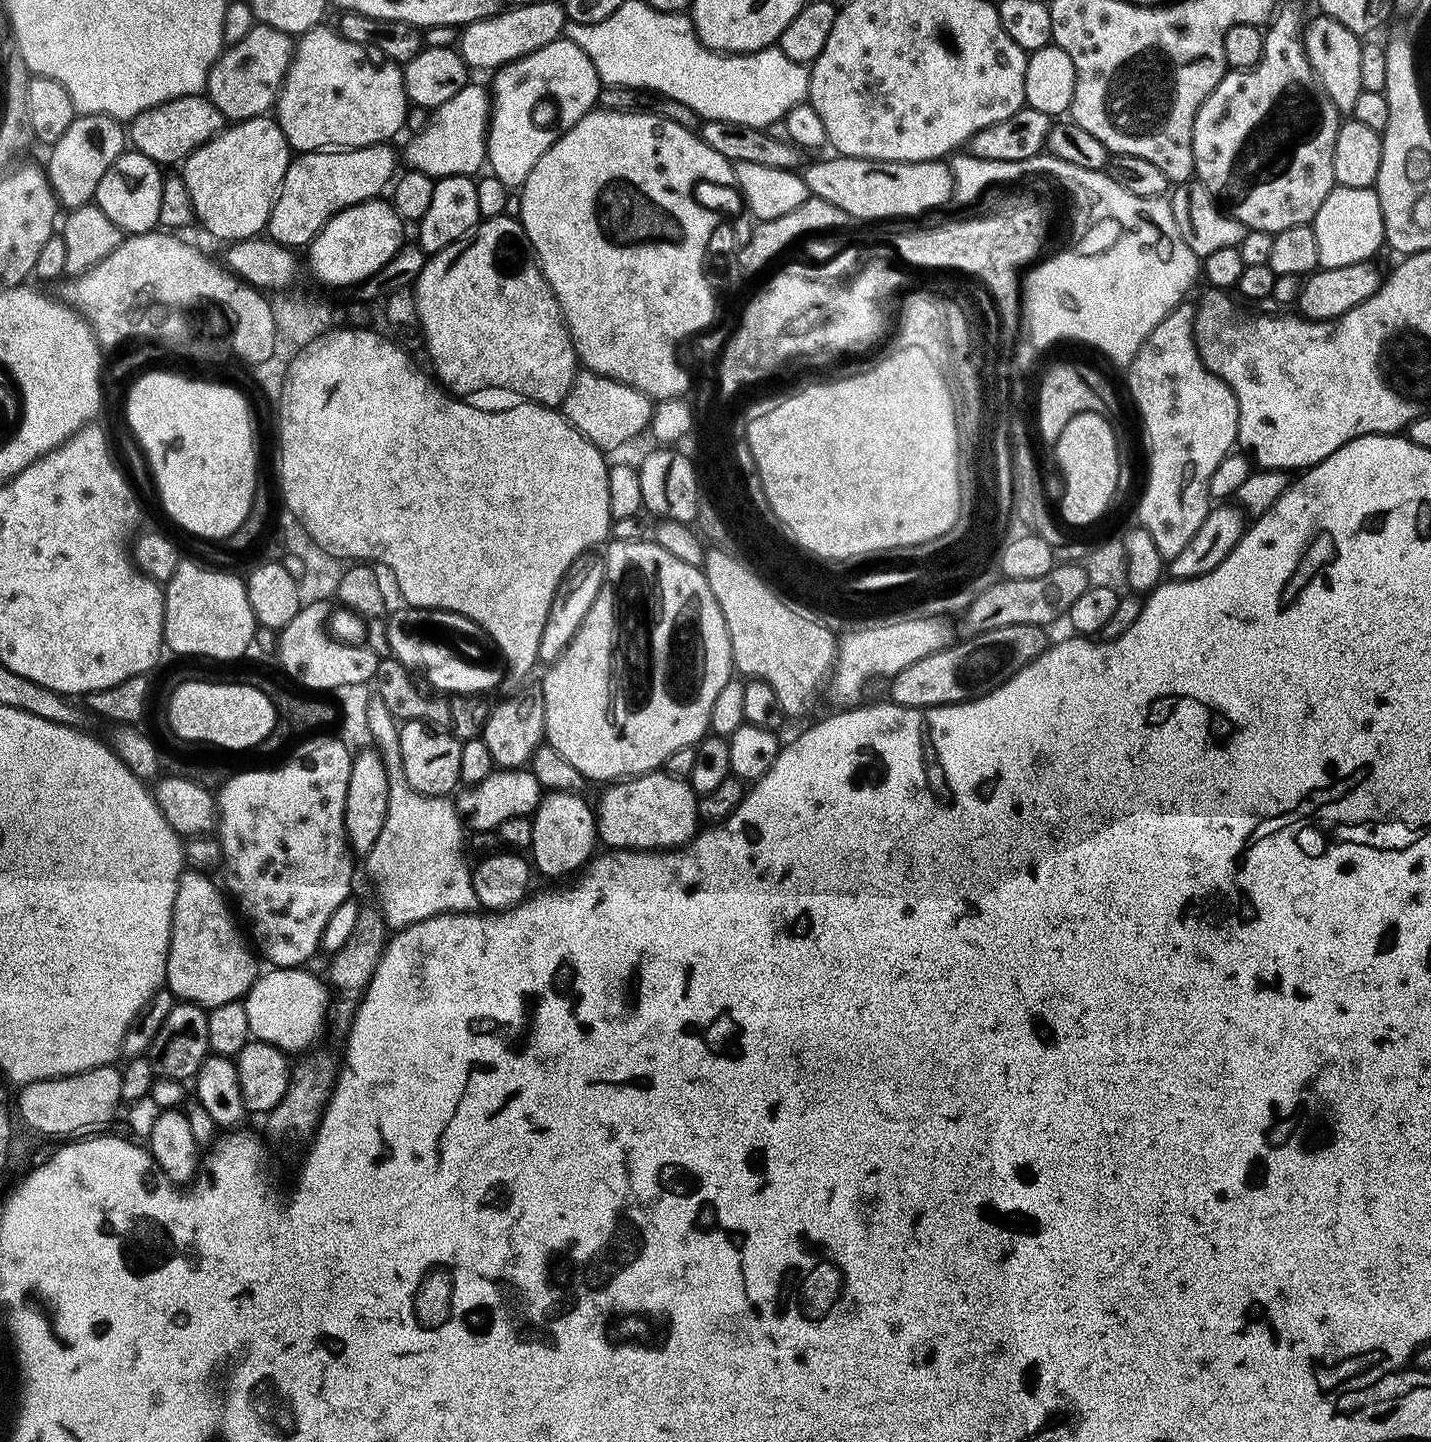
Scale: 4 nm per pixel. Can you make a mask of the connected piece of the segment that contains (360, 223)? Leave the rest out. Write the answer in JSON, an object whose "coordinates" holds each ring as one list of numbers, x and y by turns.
{"coordinates":[[377,198,350,206,329,218,307,245,312,272,332,288,348,288,351,284,360,286,396,256,406,240,404,228,405,221,400,219,387,199]]}

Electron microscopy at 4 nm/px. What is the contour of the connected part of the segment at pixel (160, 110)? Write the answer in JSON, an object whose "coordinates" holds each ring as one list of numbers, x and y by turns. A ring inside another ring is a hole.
{"coordinates":[[201,94,174,98,170,102,162,102,150,110,140,112,127,125,126,136,135,151,146,154,146,158,156,164,179,165,194,150,198,150,198,146,210,142,219,132,223,132,225,127,222,110,218,110,218,106,214,106,214,102,210,102,207,95]]}

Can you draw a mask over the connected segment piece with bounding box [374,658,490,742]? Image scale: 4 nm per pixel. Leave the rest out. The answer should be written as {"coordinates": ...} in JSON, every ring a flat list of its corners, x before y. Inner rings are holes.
{"coordinates":[[396,658,381,659,378,670,376,671,376,679,374,681,374,692,384,703,384,708,389,717,395,718,397,721,405,720,426,720,437,726,448,726,452,716,456,719,456,728,454,727,454,735,457,740,465,742,467,740,475,740,484,731,484,722,488,719,490,711,489,705,484,705,483,699,476,698,473,704,467,704,467,699,460,698,453,710,444,700,439,700,436,696,427,696,424,692,416,689,416,684,412,681,412,676,399,664,398,661,392,660]]}

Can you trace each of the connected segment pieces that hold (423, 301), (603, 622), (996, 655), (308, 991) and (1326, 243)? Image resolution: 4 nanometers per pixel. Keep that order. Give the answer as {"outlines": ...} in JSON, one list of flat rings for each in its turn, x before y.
{"outlines":[[[511,215,489,216,481,219,480,223,464,237,463,240,454,242,446,246,440,252,429,255,425,262,424,269,417,278,414,291,418,302,418,316,422,318,424,327,424,343,426,353,432,359,432,364,436,367,434,376,437,381,449,393,455,394,460,398,471,397,471,392,480,392,483,388,509,388,512,392,517,392,517,397,523,398,528,402,547,404,549,406,563,405,566,394,572,388,573,382,578,375,578,357,576,355,576,344,572,336,568,333,568,324,564,321,564,315,560,309,560,303,556,300,556,295,552,292,552,287,546,282,544,272,533,252,531,244,528,243,528,236,524,233,524,228,520,225,519,219]],[[655,539,614,540,602,552,605,576,601,589,598,590,593,605,590,606,589,612,577,630,575,639,569,642,559,659,547,669,549,672,545,674,544,685,542,685,544,735,547,743,556,748,558,754,562,754,562,758,566,758,566,762,570,762,570,766,574,766,574,770,583,774,585,781,588,782,592,782,592,780,615,782,626,780,630,776,655,772,665,767,666,761,670,758,670,754,674,754,674,750,698,745,709,731,711,711,718,694,722,692,722,688,726,686,728,680,733,679,734,676,732,647,730,646,730,634,726,630,726,618,722,618,722,610,706,582,703,571,697,565,674,558,674,554,662,550,662,546,658,546]],[[1038,624,1022,626,1002,626,989,632,973,635,973,640,954,642,949,648,926,654,918,662,898,670,887,681,891,703,911,708,933,708,943,704,964,704,967,700,977,700,979,696,993,692,1002,686,1022,666,1034,662,1049,647,1050,639]],[[273,967,268,971,272,972,257,975,254,986,242,1001,252,1036,262,1043,273,1044,285,1054,307,1053,319,1038,330,1012,329,985,314,973,304,972,308,970,303,967]],[[1375,187,1333,188,1311,225,1318,238,1320,268,1341,268,1371,261,1386,235,1382,206]]]}

